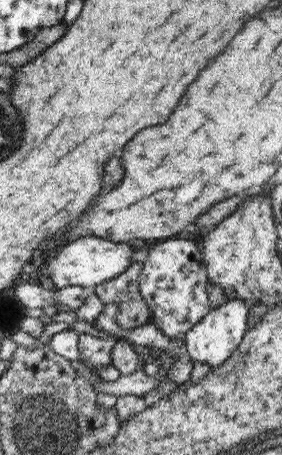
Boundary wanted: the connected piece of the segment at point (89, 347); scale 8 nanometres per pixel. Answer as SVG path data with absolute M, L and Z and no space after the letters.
M105 332L106 338L97 338L90 334L79 334L78 352L80 361L88 363L92 371L99 371L101 367L112 364L111 350L119 339L109 332Z

